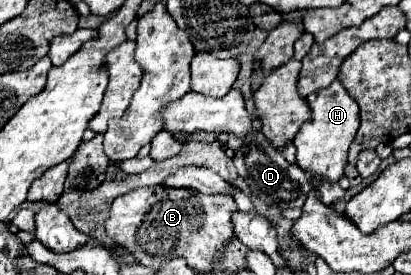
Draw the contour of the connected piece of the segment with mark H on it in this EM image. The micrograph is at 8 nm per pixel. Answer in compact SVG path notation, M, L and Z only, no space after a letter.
M335 79L329 87L307 95L307 101L313 111L313 119L301 127L299 135L293 141L297 147L297 165L305 171L315 173L315 179L313 179L315 185L319 185L321 177L329 179L331 183L337 183L339 177L343 175L349 145L355 139L355 133L359 127L359 105L347 93L347 89L339 79Z

